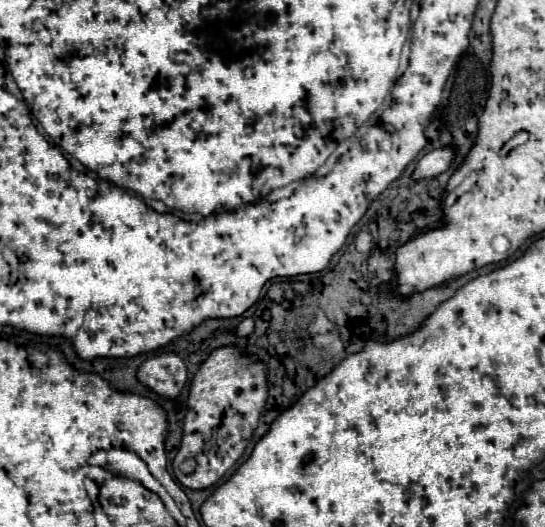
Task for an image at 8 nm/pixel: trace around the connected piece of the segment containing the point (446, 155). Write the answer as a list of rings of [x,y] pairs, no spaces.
[[[450,146],[448,148],[440,148],[440,150],[432,150],[432,152],[424,154],[416,162],[412,178],[414,180],[424,180],[424,178],[432,178],[432,176],[442,174],[450,166],[452,156],[454,156],[454,150]]]

